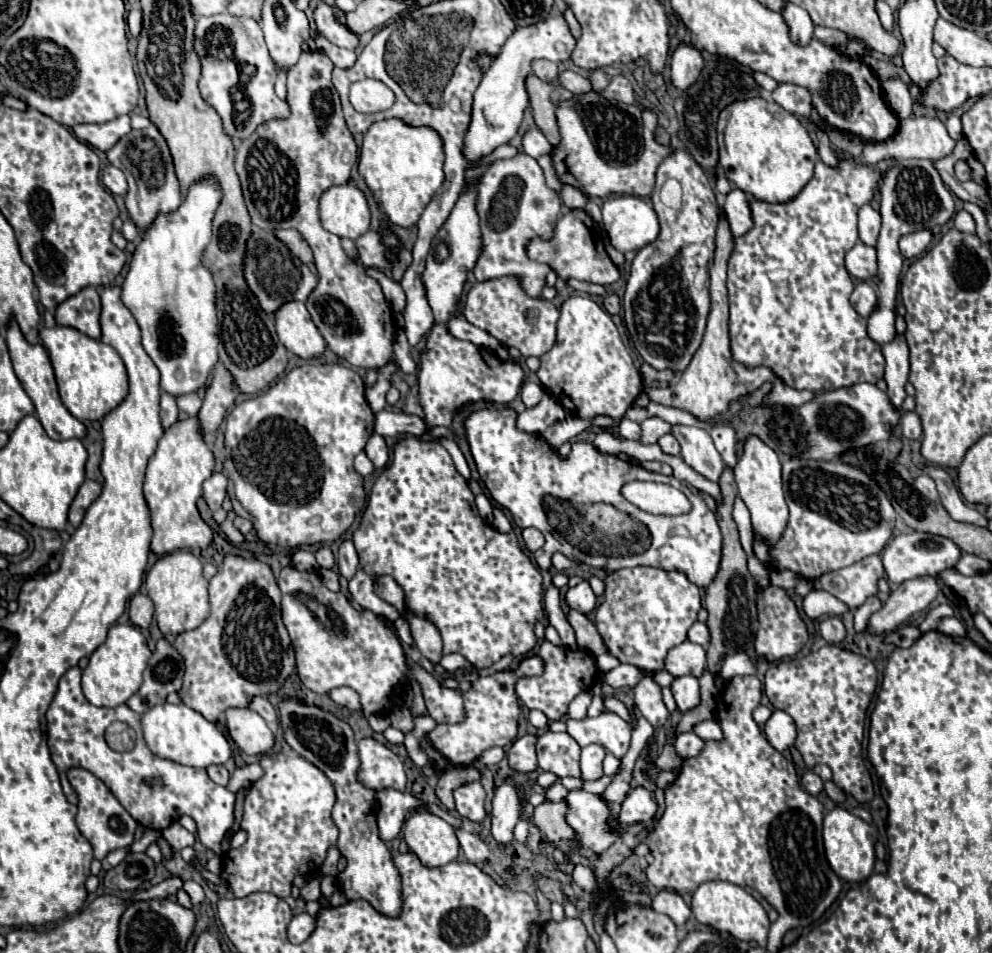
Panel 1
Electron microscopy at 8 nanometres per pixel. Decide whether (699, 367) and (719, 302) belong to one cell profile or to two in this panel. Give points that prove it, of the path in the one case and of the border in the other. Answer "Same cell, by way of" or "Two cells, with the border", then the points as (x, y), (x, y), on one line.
Same cell, by way of (709, 335)

